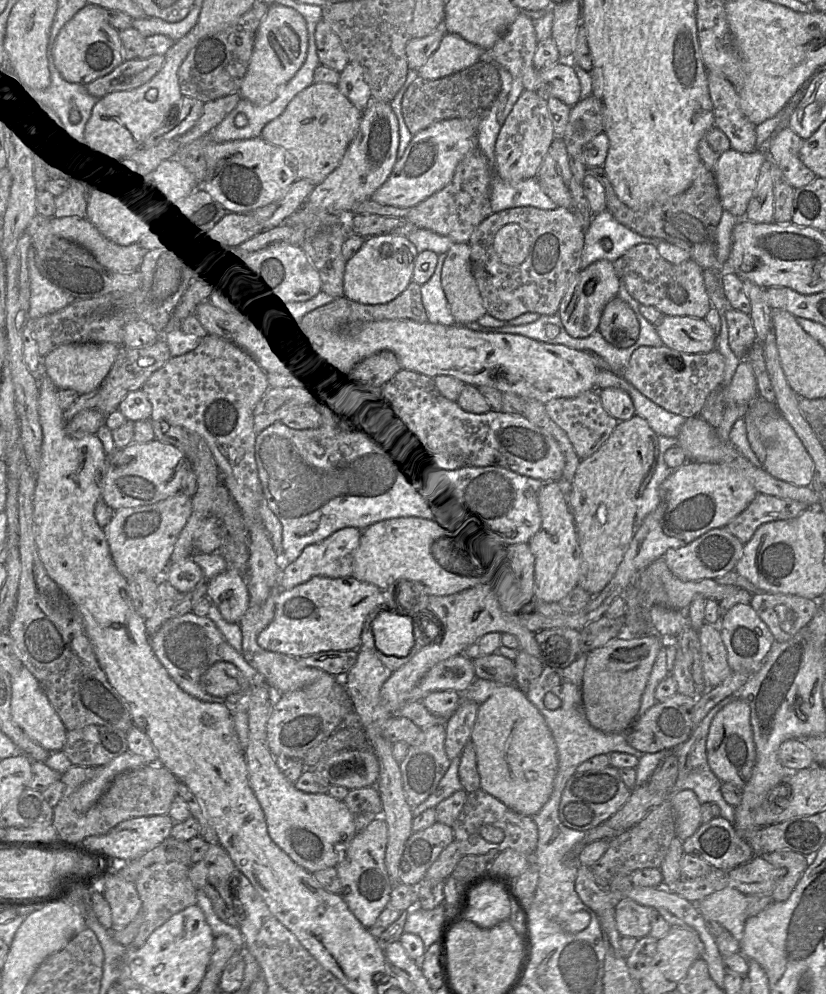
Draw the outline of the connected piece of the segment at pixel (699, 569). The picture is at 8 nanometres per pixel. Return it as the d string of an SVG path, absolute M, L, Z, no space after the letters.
M726 527L711 529L689 544L668 549L664 560L668 568L683 581L716 579L733 571L743 554L744 544Z

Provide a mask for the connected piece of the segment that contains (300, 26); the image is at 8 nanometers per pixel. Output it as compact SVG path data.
M271 3L256 32L253 53L239 93L257 106L270 104L280 89L300 69L308 51L308 31L303 16L293 8Z

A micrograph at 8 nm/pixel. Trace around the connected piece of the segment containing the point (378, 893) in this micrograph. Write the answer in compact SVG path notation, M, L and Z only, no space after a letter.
M376 817L363 831L356 833L342 860L336 865L341 891L339 896L349 911L367 929L375 923L379 914L387 907L394 887L385 866L386 846L387 824L382 817Z

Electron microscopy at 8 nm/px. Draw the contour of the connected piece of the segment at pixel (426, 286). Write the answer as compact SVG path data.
M446 253L438 255L434 273L426 283L420 285L421 300L427 315L427 322L432 324L455 324L441 286L441 270L446 256Z

